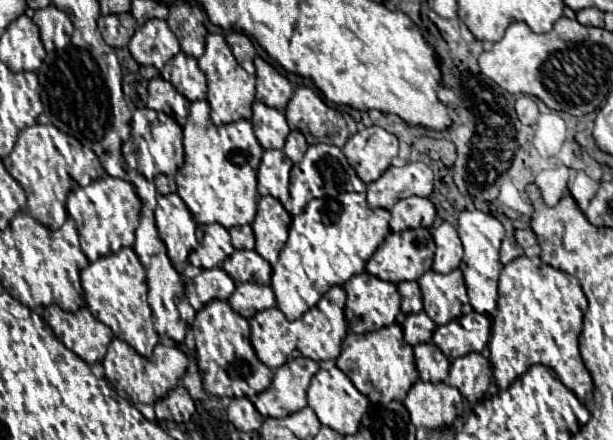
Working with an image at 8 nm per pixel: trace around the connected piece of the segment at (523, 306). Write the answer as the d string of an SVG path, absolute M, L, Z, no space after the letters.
M526 256L506 264L499 275L496 316L492 322L492 340L488 344L498 388L506 390L514 378L522 376L532 364L544 364L558 374L558 380L572 390L578 400L584 400L594 388L578 350L586 308L588 300L574 276L542 262L536 264Z

